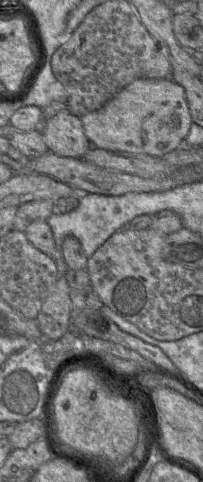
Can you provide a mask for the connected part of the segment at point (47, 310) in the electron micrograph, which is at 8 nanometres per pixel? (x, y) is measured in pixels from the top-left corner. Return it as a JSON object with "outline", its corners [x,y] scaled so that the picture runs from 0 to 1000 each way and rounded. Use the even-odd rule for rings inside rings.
{"outline":[[[291,573],[177,658],[222,707],[276,707],[350,680],[345,649],[350,600],[325,577]]]}

